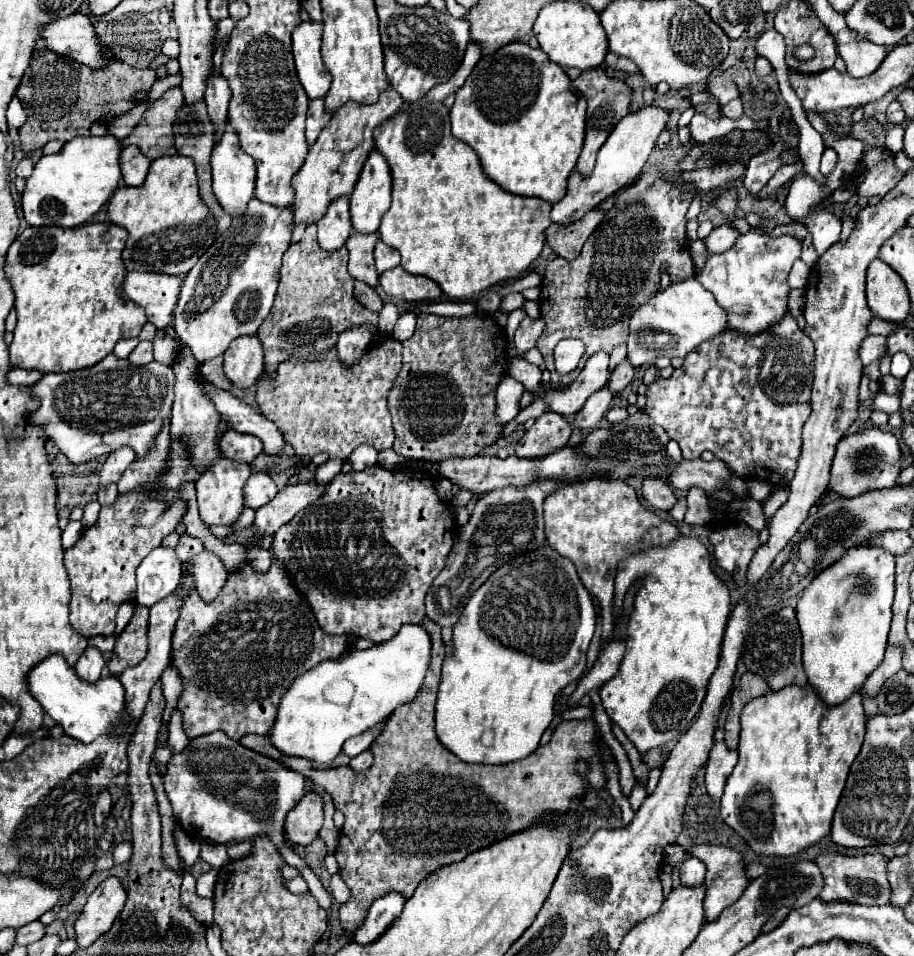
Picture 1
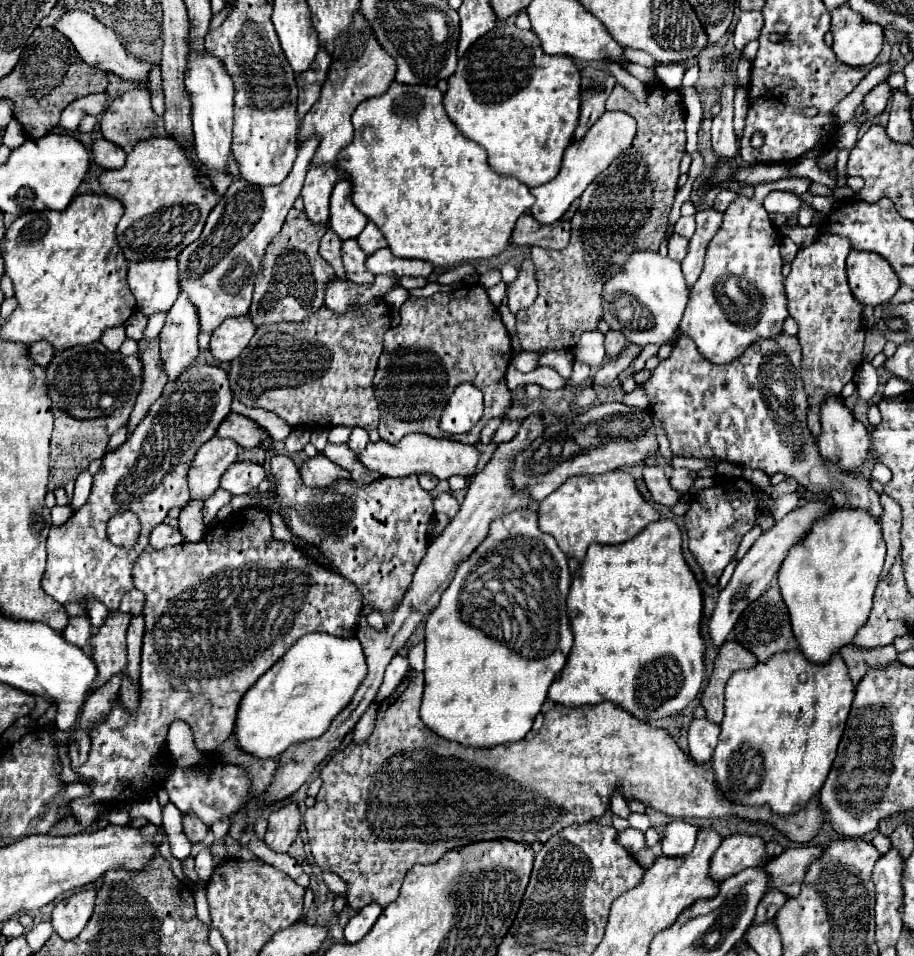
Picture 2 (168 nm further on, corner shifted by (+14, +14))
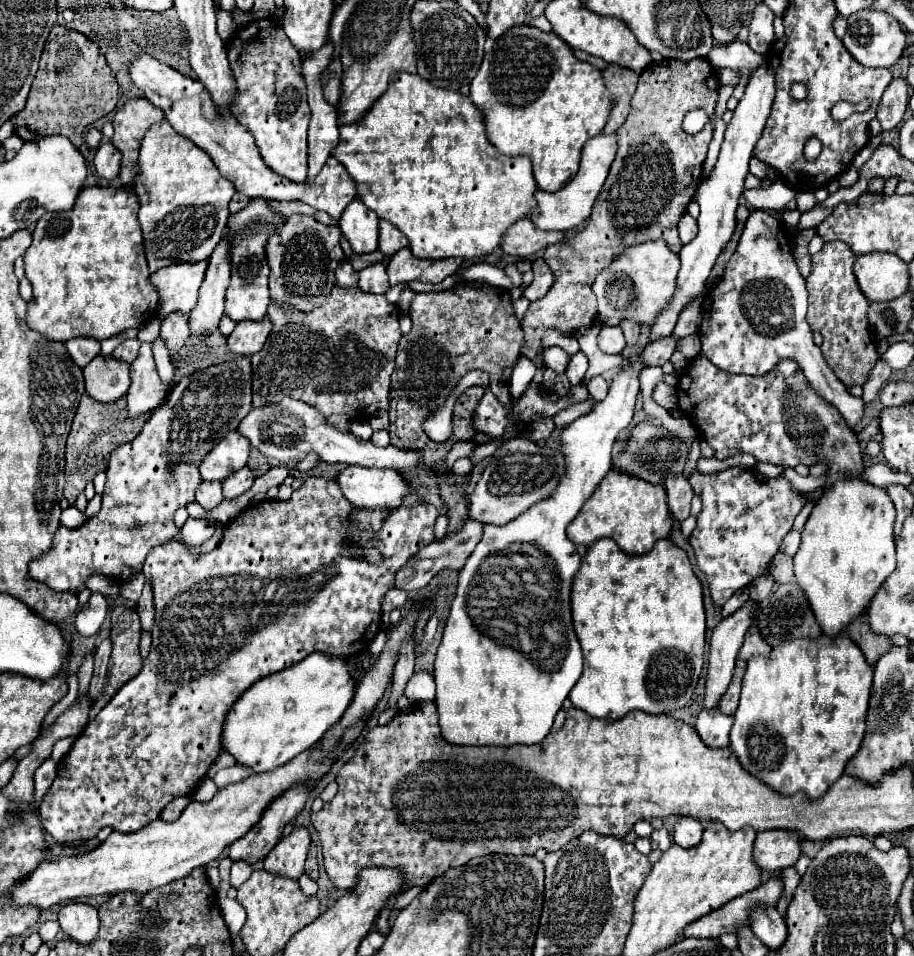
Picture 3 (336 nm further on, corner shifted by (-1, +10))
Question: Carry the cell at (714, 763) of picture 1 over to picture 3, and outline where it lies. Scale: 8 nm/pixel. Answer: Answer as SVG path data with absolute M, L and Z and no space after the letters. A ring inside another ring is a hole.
M703 708L695 722L695 730L709 748L725 748L729 744L731 726L733 726L733 716L727 716L717 708L713 710Z

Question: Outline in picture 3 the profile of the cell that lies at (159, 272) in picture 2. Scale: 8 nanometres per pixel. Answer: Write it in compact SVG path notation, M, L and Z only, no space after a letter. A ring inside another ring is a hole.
M181 262L151 274L151 282L159 292L159 310L167 316L173 310L191 312L199 298L207 262Z

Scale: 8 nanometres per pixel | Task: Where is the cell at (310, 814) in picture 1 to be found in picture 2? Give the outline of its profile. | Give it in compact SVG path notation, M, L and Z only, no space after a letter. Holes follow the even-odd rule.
M296 802L282 804L268 816L268 832L264 836L264 842L276 852L288 852L290 844L298 836L300 820L302 820L302 814Z

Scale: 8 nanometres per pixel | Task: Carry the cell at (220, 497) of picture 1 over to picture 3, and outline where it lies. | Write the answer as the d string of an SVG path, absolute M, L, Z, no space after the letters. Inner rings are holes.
M231 430L201 460L199 464L201 478L207 482L225 480L233 472L233 468L243 468L247 464L247 458L249 458L249 440L237 430Z

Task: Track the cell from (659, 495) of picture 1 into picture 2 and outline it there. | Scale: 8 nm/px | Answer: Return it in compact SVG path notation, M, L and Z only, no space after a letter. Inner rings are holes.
M646 466L642 474L644 474L644 482L646 482L648 492L652 494L654 502L664 504L664 506L674 506L678 502L678 494L670 488L670 482L668 482L662 468L656 468L656 466L648 468Z

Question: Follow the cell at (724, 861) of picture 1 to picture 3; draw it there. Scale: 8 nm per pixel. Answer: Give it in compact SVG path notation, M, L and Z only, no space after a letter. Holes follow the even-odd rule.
M765 830L757 834L753 858L761 870L775 872L795 866L801 856L803 836L787 830Z

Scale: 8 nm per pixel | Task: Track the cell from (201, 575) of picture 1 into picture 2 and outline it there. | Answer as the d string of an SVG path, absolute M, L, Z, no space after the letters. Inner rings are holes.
M190 500L186 508L180 512L180 534L184 534L182 544L198 544L206 536L206 526L202 522L202 504L198 500Z

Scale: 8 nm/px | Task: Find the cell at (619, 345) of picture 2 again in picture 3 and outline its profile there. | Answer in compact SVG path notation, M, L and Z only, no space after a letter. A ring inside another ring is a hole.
M623 320L619 326L621 326L623 334L625 334L627 346L635 346L637 340L639 340L639 324L635 324L635 320Z

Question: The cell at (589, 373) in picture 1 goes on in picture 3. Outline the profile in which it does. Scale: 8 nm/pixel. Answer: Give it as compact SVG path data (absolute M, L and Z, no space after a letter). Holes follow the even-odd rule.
M603 326L599 332L599 348L607 354L621 354L625 348L625 338L619 326Z

